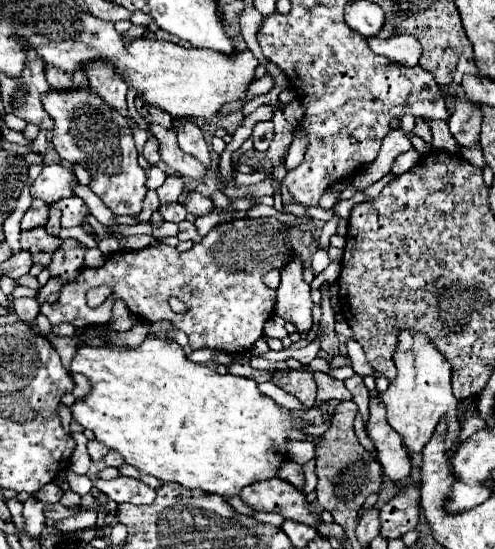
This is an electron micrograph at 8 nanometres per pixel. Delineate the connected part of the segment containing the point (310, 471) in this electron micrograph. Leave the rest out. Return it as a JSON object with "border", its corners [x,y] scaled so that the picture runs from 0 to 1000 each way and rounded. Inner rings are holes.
{"border":[[[636,836],[626,838],[612,849],[616,867],[616,885],[608,893],[614,902],[630,896],[640,883],[640,867],[636,863]]]}

